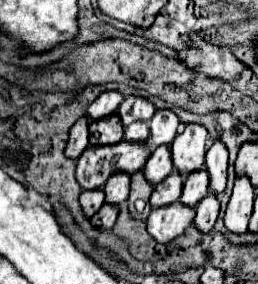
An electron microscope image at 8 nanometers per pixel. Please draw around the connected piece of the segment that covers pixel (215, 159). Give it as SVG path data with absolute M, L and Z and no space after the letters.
M221 139L213 141L213 145L209 147L207 155L205 155L205 167L211 179L209 191L213 193L223 193L225 183L227 183L227 147Z

